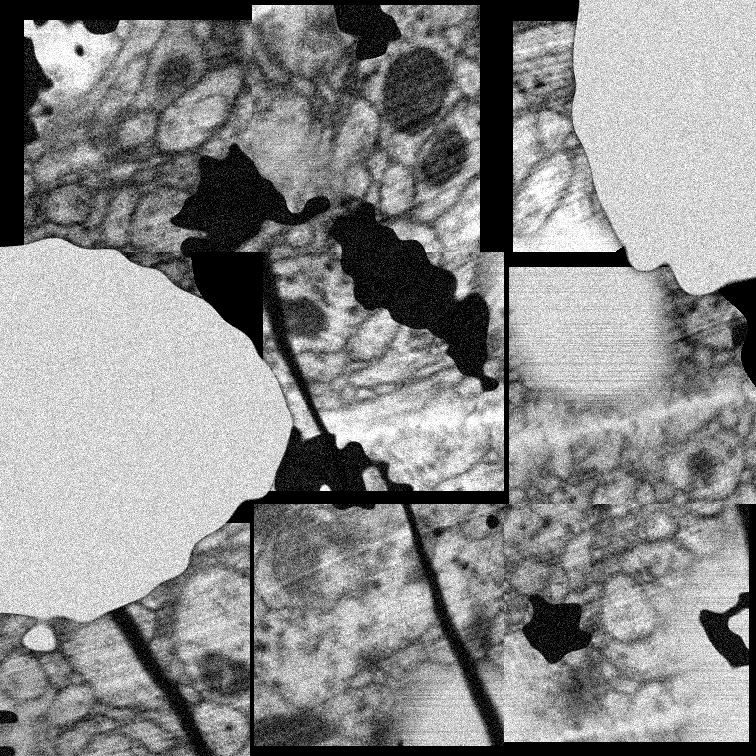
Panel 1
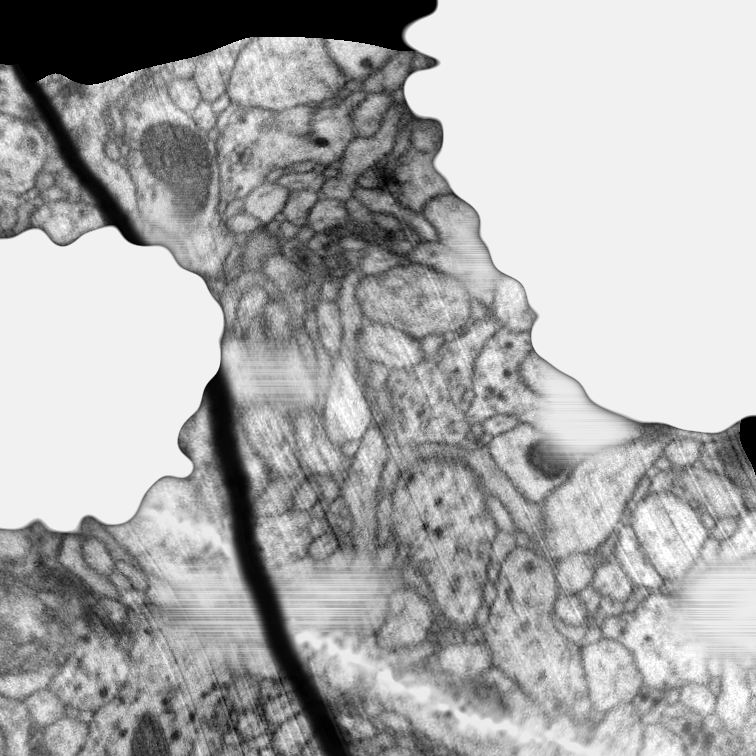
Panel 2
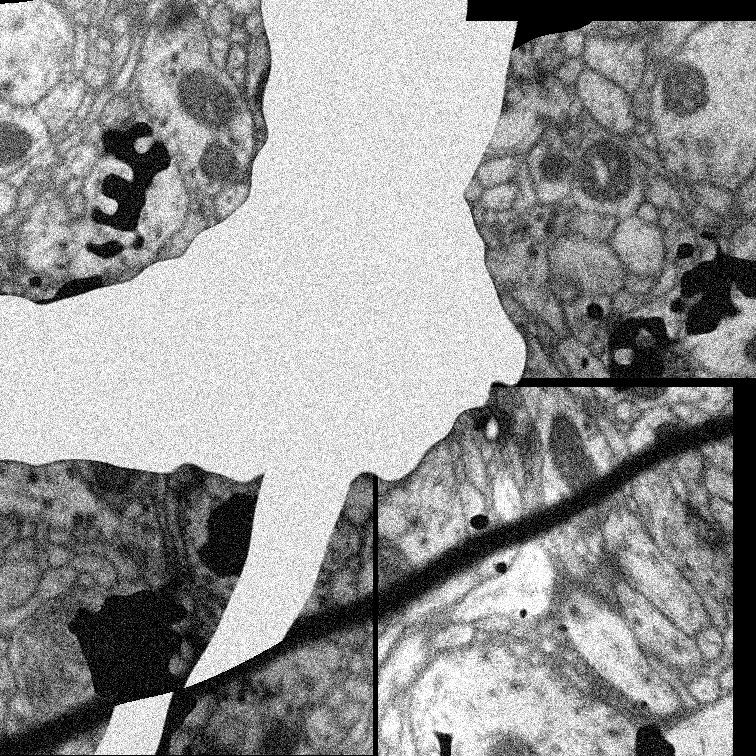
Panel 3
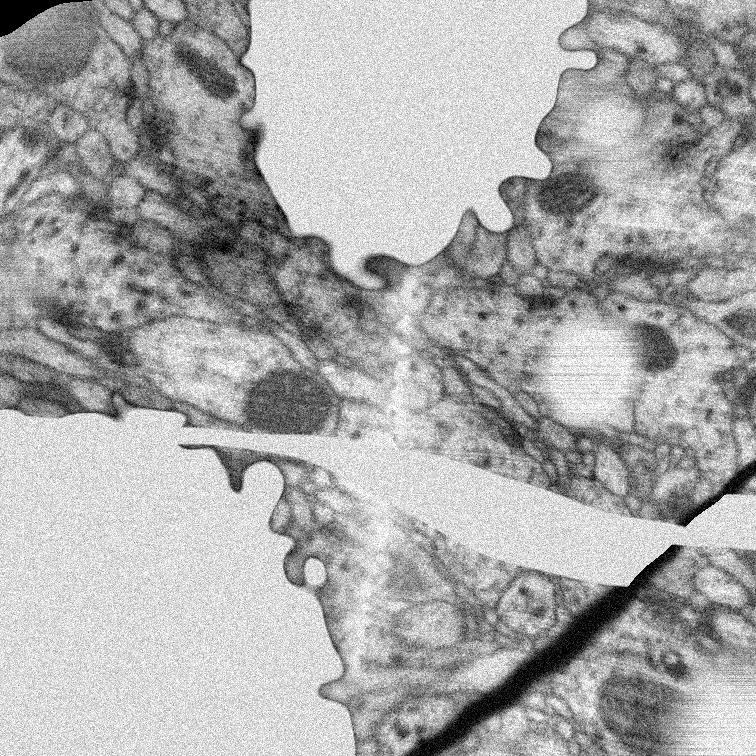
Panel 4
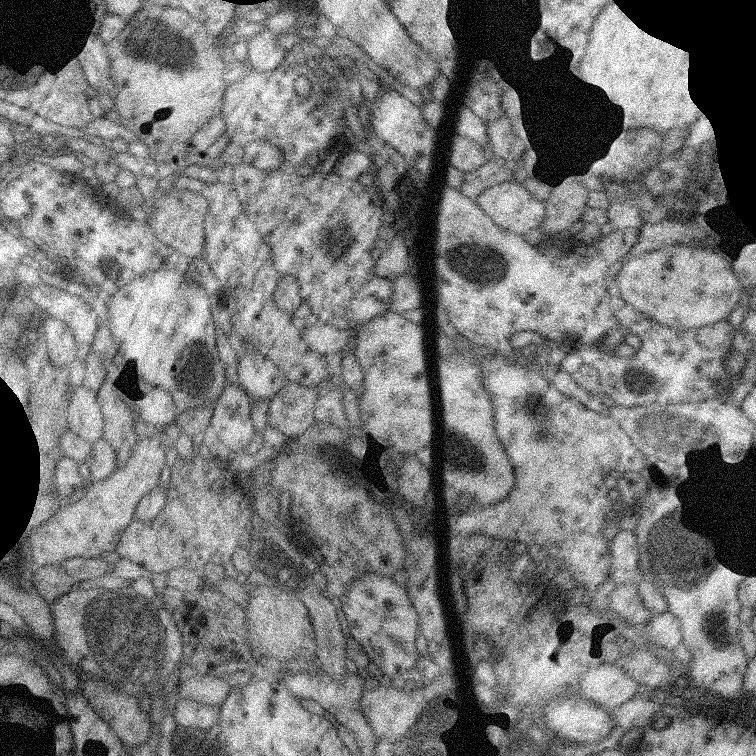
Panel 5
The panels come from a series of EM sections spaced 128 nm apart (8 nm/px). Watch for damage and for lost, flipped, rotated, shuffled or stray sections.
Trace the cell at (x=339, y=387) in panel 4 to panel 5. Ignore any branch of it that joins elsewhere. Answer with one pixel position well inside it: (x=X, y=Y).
(x=263, y=380)

